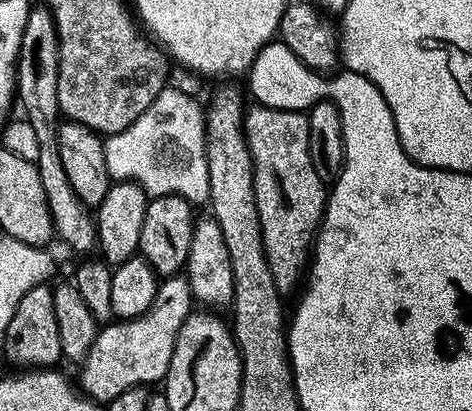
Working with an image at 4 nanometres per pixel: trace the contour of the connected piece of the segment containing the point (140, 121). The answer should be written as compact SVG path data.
M174 85L161 90L128 129L107 136L103 147L108 173L115 182L133 181L150 199L180 195L196 207L209 202L205 112L192 96Z

